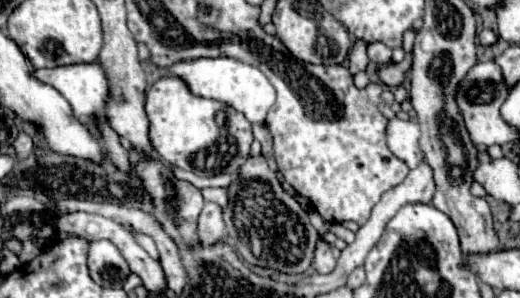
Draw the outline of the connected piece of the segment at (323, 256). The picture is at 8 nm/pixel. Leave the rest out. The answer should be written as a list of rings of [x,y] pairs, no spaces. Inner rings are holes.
[[[320,242],[318,246],[316,246],[316,256],[314,256],[314,270],[318,272],[318,274],[330,274],[332,270],[334,270],[334,266],[336,266],[336,258],[334,258],[334,254],[332,254],[332,248],[328,246],[328,244],[324,244],[324,242]]]

